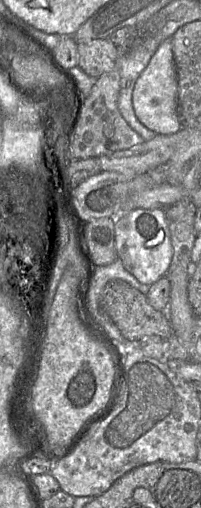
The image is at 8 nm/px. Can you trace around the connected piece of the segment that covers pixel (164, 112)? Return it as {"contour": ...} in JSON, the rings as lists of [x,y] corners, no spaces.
{"contour":[[[165,39],[157,48],[148,66],[136,81],[132,103],[139,121],[156,134],[170,135],[181,130],[177,114],[178,82],[173,55],[173,40]]]}

